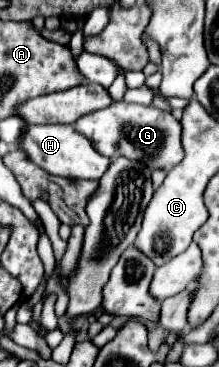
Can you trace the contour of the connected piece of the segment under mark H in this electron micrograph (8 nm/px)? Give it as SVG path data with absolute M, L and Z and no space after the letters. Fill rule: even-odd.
M27 125L19 139L19 149L25 151L27 159L51 175L61 175L69 179L99 179L107 171L107 157L99 155L83 135L75 135L69 125Z

